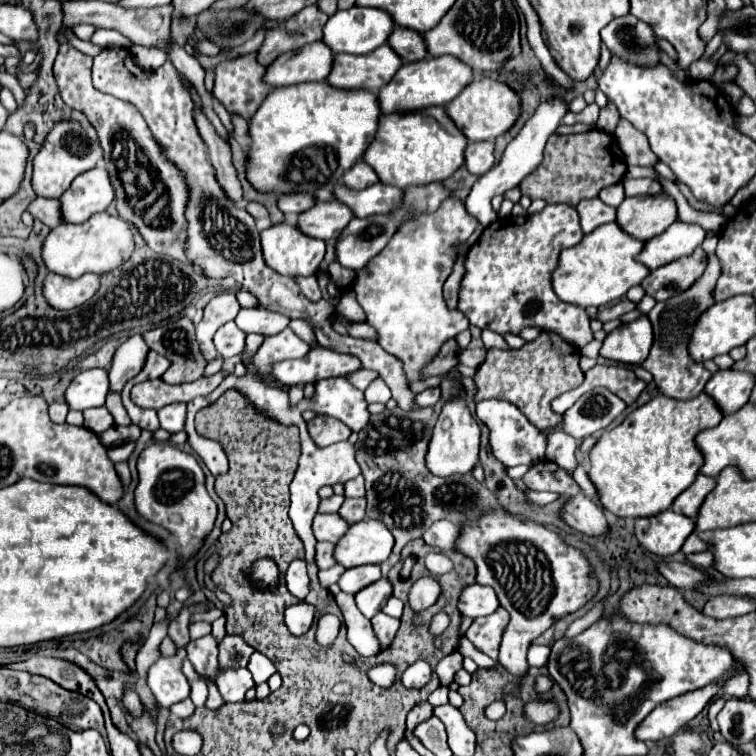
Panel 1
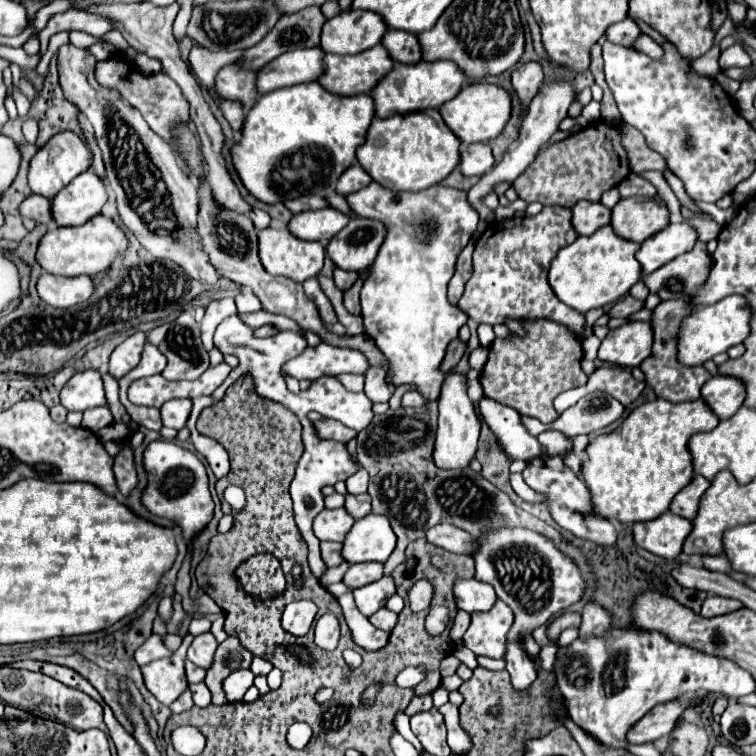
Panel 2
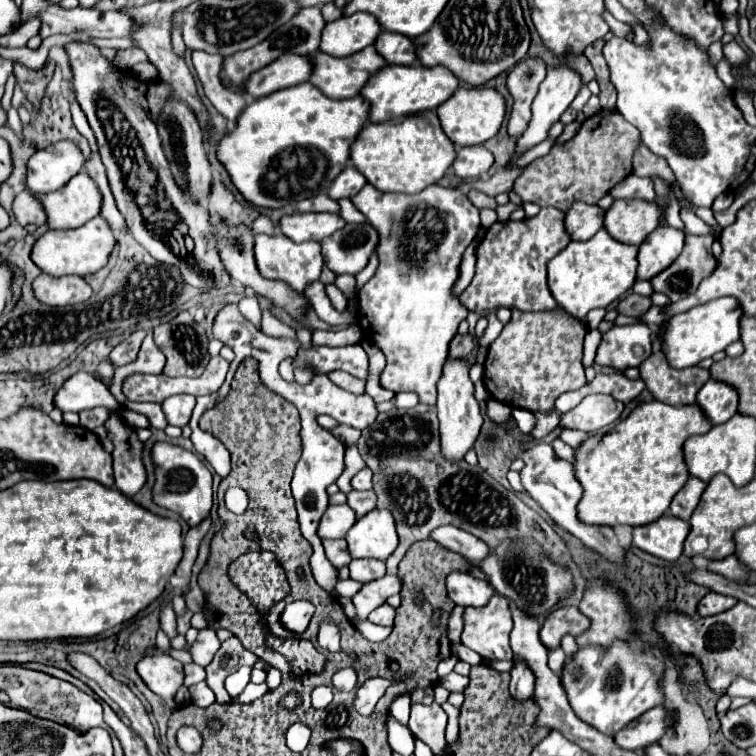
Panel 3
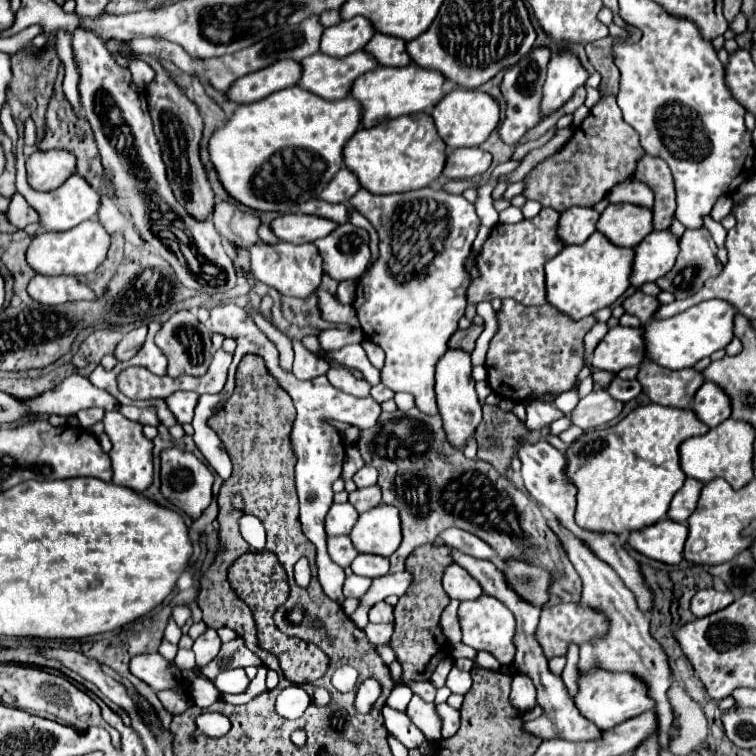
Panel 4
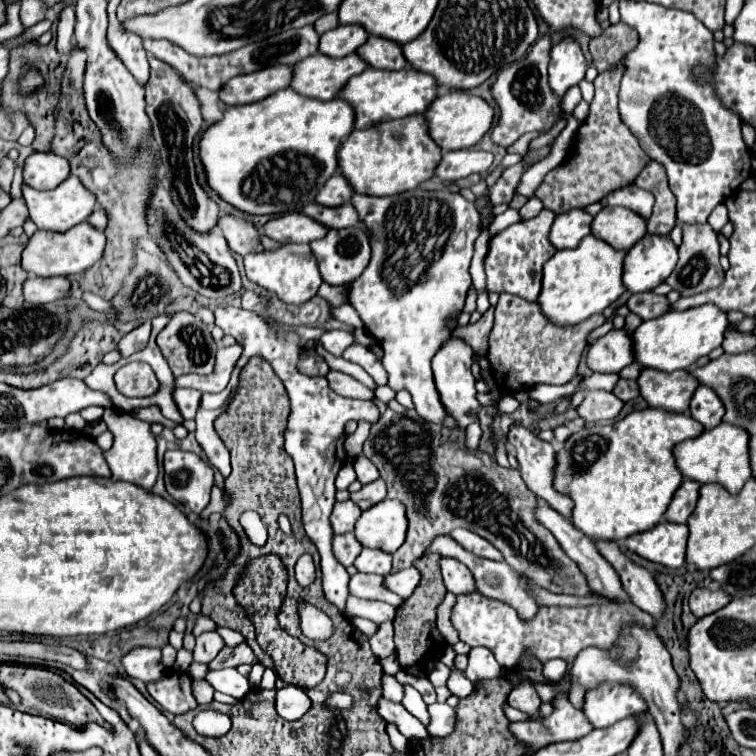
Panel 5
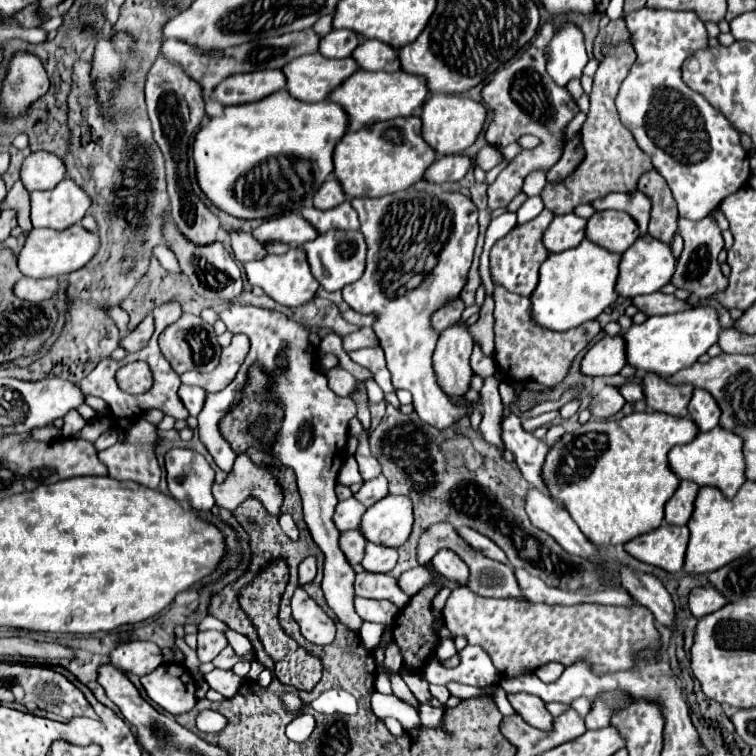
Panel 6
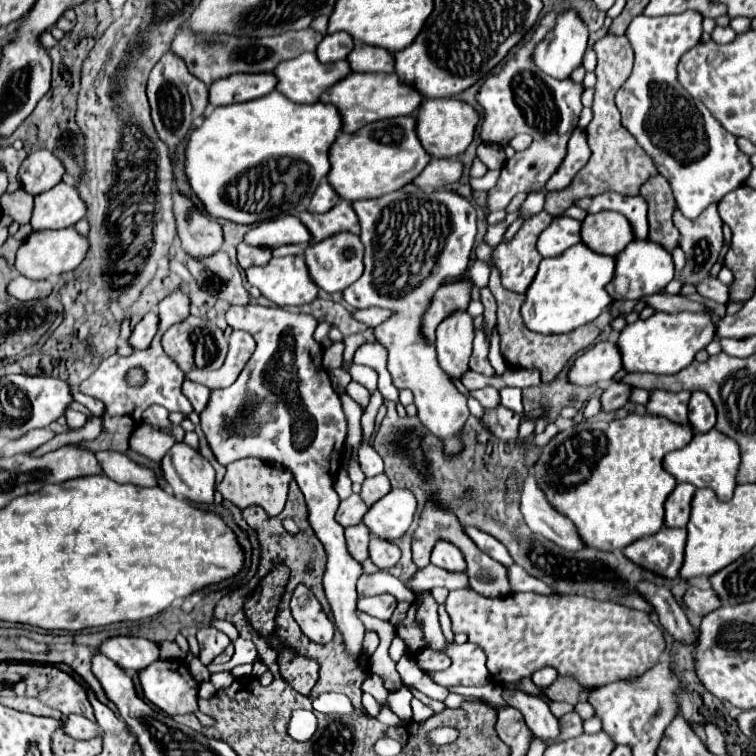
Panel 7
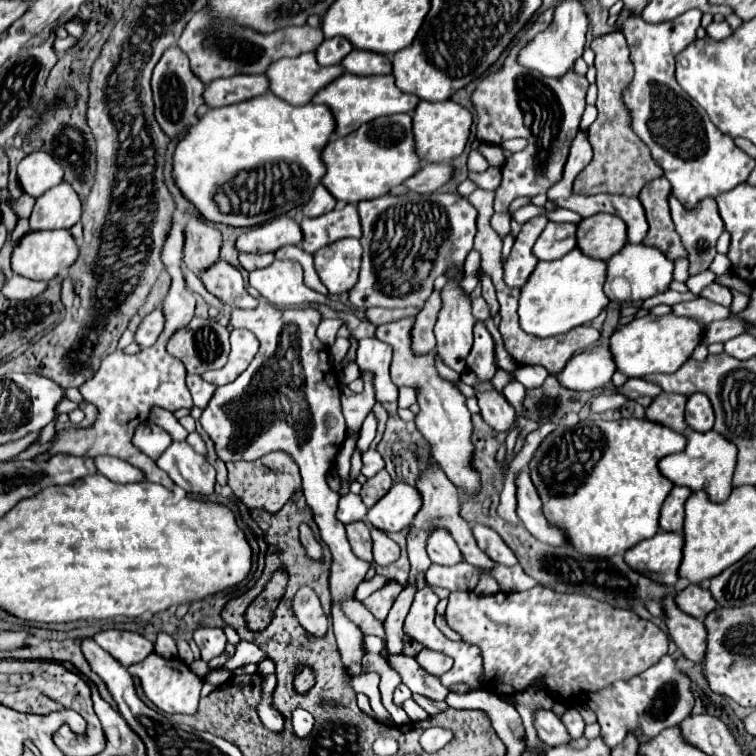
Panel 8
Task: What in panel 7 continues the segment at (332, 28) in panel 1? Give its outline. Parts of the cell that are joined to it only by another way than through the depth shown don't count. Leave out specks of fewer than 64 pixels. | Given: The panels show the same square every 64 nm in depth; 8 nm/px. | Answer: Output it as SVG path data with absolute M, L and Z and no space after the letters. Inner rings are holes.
M336 32L336 34L324 36L316 54L318 54L318 60L326 64L326 62L344 60L352 52L352 48L354 48L352 36L348 36L348 32Z

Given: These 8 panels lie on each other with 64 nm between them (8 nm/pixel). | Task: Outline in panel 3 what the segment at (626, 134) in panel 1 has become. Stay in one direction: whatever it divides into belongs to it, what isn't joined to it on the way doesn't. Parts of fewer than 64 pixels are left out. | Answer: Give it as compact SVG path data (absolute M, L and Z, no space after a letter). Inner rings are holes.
M640 142L640 148L636 148L636 156L632 160L632 166L634 166L636 176L662 176L668 184L674 182L674 174L668 168L668 162L662 156L648 152L648 148L642 142Z

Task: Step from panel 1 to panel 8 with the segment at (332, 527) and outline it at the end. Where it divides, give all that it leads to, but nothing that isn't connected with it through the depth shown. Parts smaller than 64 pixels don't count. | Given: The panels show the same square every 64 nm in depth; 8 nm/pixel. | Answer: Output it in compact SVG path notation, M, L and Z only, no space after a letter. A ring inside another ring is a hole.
M346 494L340 498L340 506L338 506L338 512L336 512L336 518L342 522L342 524L350 524L350 522L358 522L358 520L364 520L368 508L364 506L362 498L358 494Z

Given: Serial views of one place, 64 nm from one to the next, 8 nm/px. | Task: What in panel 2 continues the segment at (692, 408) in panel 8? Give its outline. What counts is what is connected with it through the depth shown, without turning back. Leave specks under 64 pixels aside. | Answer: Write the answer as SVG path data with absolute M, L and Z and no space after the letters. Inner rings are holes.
M714 376L702 386L702 398L720 420L736 414L746 398L746 384L740 378Z

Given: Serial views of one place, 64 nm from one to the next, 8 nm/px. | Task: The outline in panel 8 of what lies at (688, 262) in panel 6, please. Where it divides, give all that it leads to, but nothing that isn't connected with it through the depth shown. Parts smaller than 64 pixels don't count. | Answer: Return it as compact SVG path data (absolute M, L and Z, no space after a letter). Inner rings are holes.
M670 196L670 210L676 230L688 252L690 276L708 270L714 256L718 254L716 242L724 230L716 200L702 200L702 204L694 212L688 212L674 196ZM710 284L710 286L706 286L706 288L700 292L700 296L706 298L706 300L712 300L712 302L716 302L716 304L722 304L722 306L730 306L730 302L732 302L730 290L728 290L726 286L720 286L720 284Z

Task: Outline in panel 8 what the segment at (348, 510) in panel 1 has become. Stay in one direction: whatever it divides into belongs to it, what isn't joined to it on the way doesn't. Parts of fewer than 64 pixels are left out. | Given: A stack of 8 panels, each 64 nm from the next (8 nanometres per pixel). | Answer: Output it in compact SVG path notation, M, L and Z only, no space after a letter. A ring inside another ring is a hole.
M382 470L382 472L378 472L378 474L372 476L372 478L368 478L368 480L362 484L360 496L362 496L364 504L366 504L368 508L372 508L372 506L390 490L390 486L392 486L392 478L388 476L386 470Z

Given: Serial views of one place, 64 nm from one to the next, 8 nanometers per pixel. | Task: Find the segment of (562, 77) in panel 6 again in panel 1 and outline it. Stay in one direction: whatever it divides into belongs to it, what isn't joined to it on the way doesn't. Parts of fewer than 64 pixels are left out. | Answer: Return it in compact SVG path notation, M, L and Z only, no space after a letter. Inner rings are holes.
M564 100L542 102L542 104L536 108L534 116L532 116L532 118L524 124L524 128L518 132L518 136L506 146L506 150L504 150L504 154L502 154L502 160L500 160L494 168L490 168L486 174L482 174L482 176L478 178L478 182L472 186L468 198L464 200L464 206L466 206L468 214L472 214L482 226L488 226L488 224L494 222L494 220L492 220L494 216L490 214L490 200L492 200L494 196L498 196L498 194L504 194L504 192L510 190L510 188L518 188L520 182L522 182L528 174L532 174L532 172L536 170L536 166L538 166L540 160L542 160L542 152L544 152L544 144L546 144L548 136L550 136L552 132L556 132L558 124L560 124L560 120L564 118L566 112L568 112L568 106L566 106Z

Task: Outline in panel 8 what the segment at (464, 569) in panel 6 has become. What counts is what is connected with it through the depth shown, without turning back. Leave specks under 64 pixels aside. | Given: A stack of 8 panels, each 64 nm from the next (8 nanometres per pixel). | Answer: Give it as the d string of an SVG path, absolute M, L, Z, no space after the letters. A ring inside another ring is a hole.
M434 530L430 534L430 538L428 538L428 556L434 564L442 564L442 566L456 566L464 560L458 544L444 530Z

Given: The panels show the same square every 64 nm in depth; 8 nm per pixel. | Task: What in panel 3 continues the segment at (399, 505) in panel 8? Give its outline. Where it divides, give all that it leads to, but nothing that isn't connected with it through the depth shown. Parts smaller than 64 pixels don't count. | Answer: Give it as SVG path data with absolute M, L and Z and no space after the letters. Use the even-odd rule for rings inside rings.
M372 510L358 518L346 536L352 558L386 560L398 546L394 518L388 510Z

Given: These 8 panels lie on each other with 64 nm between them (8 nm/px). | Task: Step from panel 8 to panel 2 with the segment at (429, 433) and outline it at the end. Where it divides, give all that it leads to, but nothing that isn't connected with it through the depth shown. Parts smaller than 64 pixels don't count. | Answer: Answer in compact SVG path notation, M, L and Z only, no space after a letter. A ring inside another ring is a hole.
M372 182L370 186L348 194L346 202L360 218L376 218L388 226L388 236L374 264L368 268L366 280L360 290L366 334L374 338L376 346L392 364L392 380L388 380L390 384L402 386L406 382L414 382L420 394L424 394L428 400L436 400L444 380L444 374L438 370L444 358L444 350L468 320L468 316L458 306L452 306L446 300L446 286L454 274L456 258L472 238L480 218L468 204L466 192L444 186L432 186L424 192L396 192Z

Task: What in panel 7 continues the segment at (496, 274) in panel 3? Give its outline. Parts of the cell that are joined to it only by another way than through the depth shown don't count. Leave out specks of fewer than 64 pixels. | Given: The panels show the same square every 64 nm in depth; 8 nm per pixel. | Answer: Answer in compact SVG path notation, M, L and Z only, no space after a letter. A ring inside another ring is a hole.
M542 210L526 220L512 240L496 246L496 252L492 252L492 264L498 268L504 288L520 294L528 290L528 284L532 284L542 260L540 252L536 250L536 240L550 222L552 216Z

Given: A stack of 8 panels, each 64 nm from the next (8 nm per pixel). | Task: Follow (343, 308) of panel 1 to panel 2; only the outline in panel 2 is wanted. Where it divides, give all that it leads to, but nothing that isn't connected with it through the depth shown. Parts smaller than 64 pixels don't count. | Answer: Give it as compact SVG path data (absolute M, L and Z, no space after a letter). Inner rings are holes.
M362 272L360 278L358 278L358 282L344 292L344 308L346 308L350 314L354 314L354 316L360 316L360 300L358 300L358 294L360 294L360 286L362 286L364 278L366 278L366 274Z

